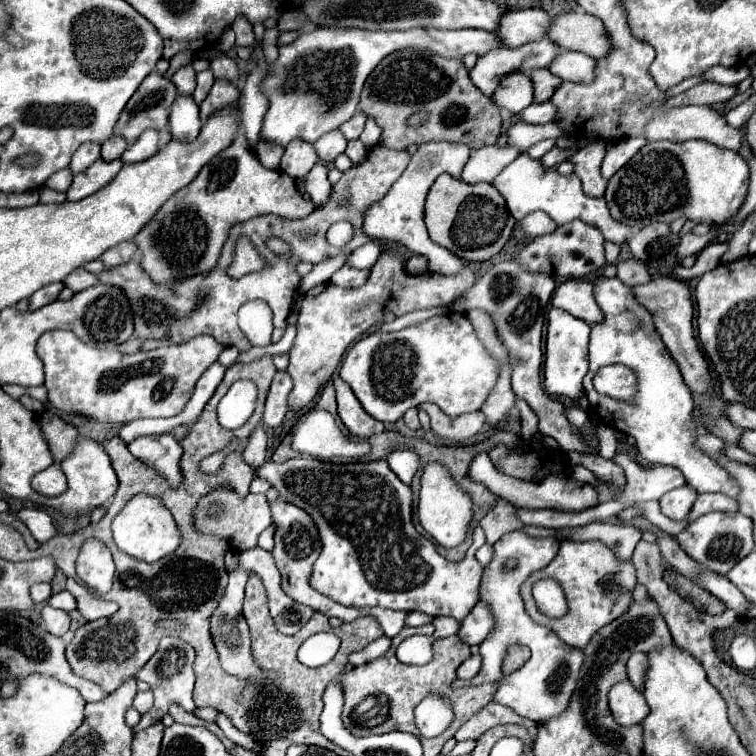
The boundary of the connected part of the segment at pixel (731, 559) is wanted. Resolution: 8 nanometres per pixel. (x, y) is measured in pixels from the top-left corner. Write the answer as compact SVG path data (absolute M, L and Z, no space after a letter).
M740 511L736 513L708 513L698 517L696 521L688 521L688 525L676 535L680 547L706 569L726 575L742 557L746 557L754 549L752 541L752 523Z

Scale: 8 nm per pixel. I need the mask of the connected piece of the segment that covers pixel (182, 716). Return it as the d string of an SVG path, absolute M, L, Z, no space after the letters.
M172 705L172 707L170 707L170 715L172 715L174 721L178 721L178 723L200 723L198 717L194 717L192 713L184 711L184 709L178 707L178 705Z

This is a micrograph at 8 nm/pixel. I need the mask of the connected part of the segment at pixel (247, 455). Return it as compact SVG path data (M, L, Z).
M260 425L250 435L248 445L242 451L242 457L250 465L250 469L254 469L254 473L266 463L266 433Z

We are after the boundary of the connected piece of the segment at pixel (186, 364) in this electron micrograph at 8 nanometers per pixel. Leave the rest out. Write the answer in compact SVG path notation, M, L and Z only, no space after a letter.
M50 331L38 341L38 357L44 363L48 401L62 411L80 413L104 423L130 423L136 417L172 417L178 415L192 395L198 377L218 359L222 347L208 335L200 335L182 345L164 345L152 351L122 355L114 349L92 349L82 343L72 331Z

